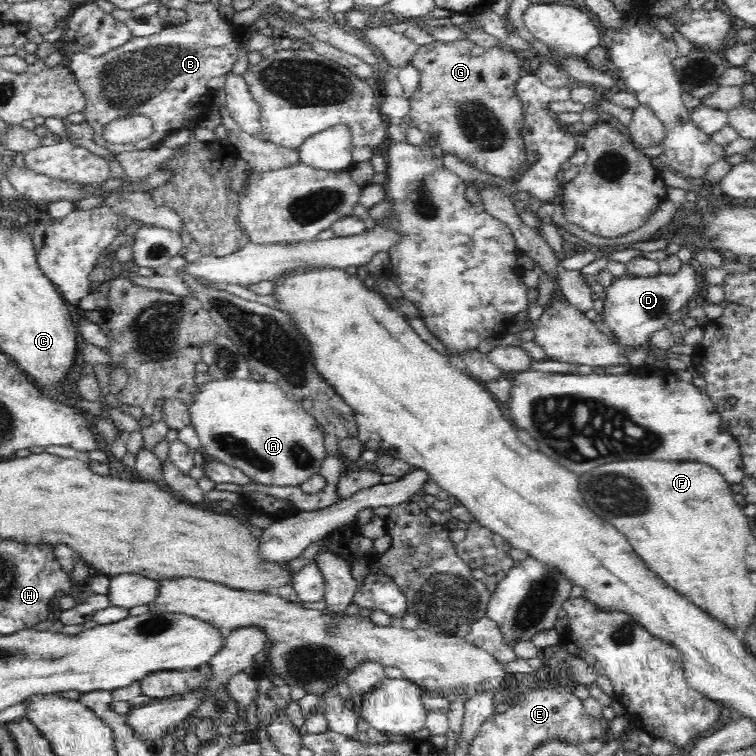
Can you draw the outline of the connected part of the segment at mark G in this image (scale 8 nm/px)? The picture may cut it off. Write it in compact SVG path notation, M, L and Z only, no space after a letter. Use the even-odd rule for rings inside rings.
M466 38L457 42L433 41L424 44L416 49L411 63L420 71L418 88L408 99L410 110L407 115L412 123L430 124L428 132L437 140L436 146L446 154L452 154L456 159L459 158L462 162L492 176L506 180L519 177L522 174L520 170L523 167L527 168L521 137L523 107L522 102L516 97L515 90L522 68L521 54L500 44L484 48Z

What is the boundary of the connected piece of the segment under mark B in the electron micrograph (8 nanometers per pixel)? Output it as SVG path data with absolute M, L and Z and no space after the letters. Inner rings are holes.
M188 3L184 11L188 17L184 24L168 25L151 36L132 37L126 44L101 55L74 52L66 59L77 78L79 90L86 99L86 106L81 112L84 120L93 128L93 140L110 150L113 155L120 151L152 149L161 144L166 136L186 129L197 119L207 117L210 110L216 107L216 97L206 84L212 78L218 78L232 70L241 46L241 38L245 29L250 30L250 27L239 28L231 21L222 19L217 6L211 3ZM134 114L147 116L152 121L152 132L146 138L127 143L112 143L104 138L104 128L110 122Z

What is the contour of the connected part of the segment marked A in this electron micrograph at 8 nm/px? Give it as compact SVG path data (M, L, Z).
M231 376L222 377L220 380L210 380L210 382L206 382L206 384L200 384L200 386L198 386L198 392L191 394L191 403L187 405L187 411L189 414L189 424L194 428L196 436L200 438L201 452L203 455L210 458L210 460L213 459L214 461L220 461L230 467L242 470L257 484L300 487L302 483L306 482L313 475L320 474L322 460L324 460L324 455L328 454L326 451L326 445L324 445L324 433L322 433L322 428L320 428L316 419L313 416L310 416L310 414L308 414L295 400L292 400L273 382L258 381L250 378L239 379Z

